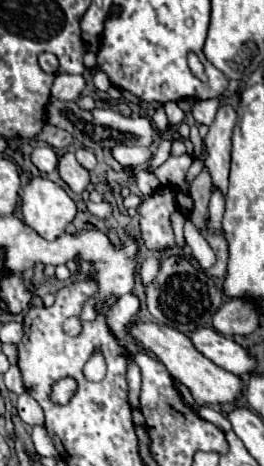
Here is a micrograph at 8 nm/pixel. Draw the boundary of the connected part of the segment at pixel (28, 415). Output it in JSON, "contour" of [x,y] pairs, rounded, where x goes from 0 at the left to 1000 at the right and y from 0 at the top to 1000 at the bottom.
{"contour":[[[87,841],[72,850],[72,858],[64,858],[64,884],[72,884],[80,901],[102,906],[102,910],[163,910],[170,906],[163,876],[102,841]]]}

